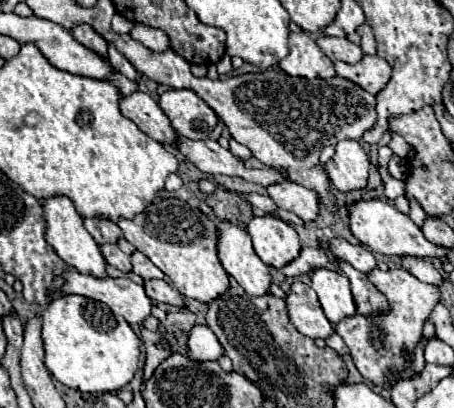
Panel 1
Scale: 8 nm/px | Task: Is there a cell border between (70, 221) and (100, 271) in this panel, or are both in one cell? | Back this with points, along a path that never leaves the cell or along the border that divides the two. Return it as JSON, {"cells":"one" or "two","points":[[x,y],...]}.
{"cells":"one","points":[[88,261]]}

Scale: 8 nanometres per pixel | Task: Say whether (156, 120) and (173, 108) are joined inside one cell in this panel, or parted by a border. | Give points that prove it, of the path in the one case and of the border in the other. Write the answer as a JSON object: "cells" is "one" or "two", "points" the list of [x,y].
{"cells":"two","points":[[158,102],[160,109],[162,109],[164,115],[170,120],[172,127],[179,134]]}

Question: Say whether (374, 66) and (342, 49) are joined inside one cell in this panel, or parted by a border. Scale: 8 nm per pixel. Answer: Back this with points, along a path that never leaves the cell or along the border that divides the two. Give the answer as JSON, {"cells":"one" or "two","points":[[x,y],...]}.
{"cells":"two","points":[[333,62],[345,61],[346,63],[356,64],[358,63],[358,61],[360,61],[360,59],[362,59],[362,57],[365,54]]}

